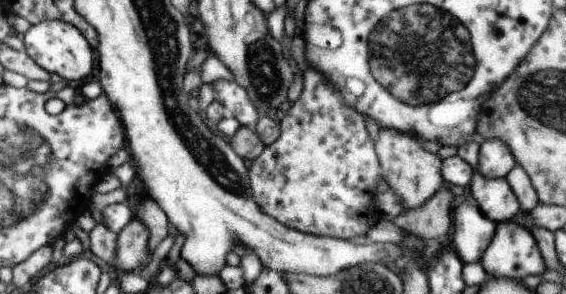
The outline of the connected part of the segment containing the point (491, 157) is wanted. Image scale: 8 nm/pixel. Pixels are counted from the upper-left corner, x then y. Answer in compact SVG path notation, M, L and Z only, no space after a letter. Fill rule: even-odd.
M480 141L474 170L483 179L504 178L516 163L501 141Z

